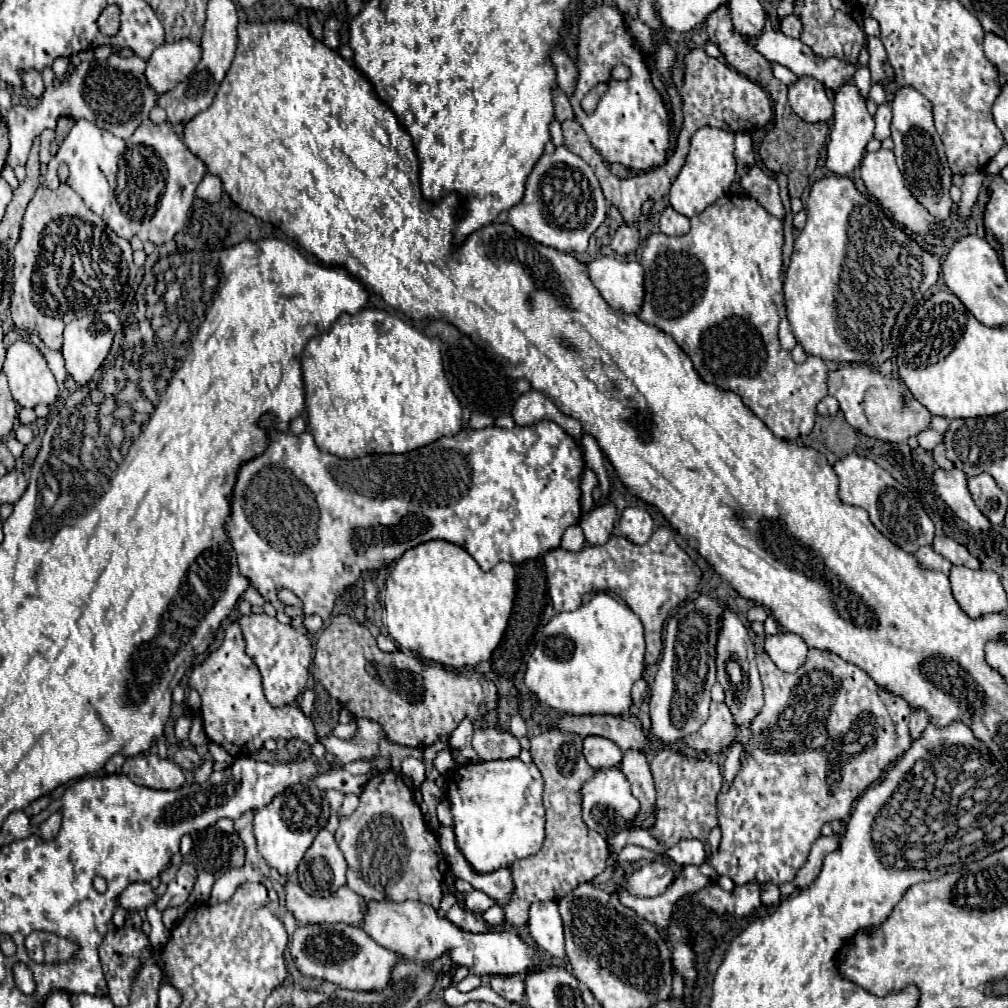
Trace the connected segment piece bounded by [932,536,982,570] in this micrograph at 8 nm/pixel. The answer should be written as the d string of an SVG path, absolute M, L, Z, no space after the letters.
M938 536L938 538L934 538L932 548L934 548L936 552L940 552L944 558L948 558L952 564L960 564L960 566L974 568L974 570L982 568L980 560L974 558L974 556L966 550L966 546L958 544L956 540L952 540L952 538L948 538L948 536Z

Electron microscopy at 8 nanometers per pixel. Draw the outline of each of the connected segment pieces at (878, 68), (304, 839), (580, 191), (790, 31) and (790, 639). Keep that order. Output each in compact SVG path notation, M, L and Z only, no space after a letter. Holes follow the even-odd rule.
M870 36L868 40L870 40L870 48L868 48L870 64L868 64L868 68L872 72L872 80L882 86L882 80L894 80L894 70L892 70L892 66L888 66L886 50L884 50L884 44L880 42L880 38Z
M296 784L284 790L268 806L260 808L254 816L254 834L258 842L258 852L282 876L294 874L306 850L314 842L316 834L326 826L330 812L332 810L330 810L328 800L324 798L324 792L318 790L316 786Z
M560 146L554 150L554 154L544 154L534 170L530 172L528 176L528 182L526 182L526 192L524 192L524 198L508 212L508 224L514 226L520 234L544 244L544 246L552 246L556 250L562 250L562 252L584 252L588 248L588 240L590 236L596 232L596 228L606 220L606 200L604 200L604 194L600 190L600 184L598 184L598 178L594 176L592 168L576 154L572 154L566 146ZM566 178L574 178L574 188L570 194L564 194L562 188L564 188L564 182Z
M790 14L790 16L784 16L784 20L780 20L780 28L786 36L790 38L798 38L802 34L802 22L800 22L800 16L796 14Z
M790 632L768 636L764 642L764 650L784 672L796 672L804 664L804 658L808 654L806 642L798 634Z

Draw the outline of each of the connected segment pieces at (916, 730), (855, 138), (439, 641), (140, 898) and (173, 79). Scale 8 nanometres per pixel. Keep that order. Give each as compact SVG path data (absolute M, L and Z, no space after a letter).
M912 710L912 714L910 714L910 736L912 736L912 740L920 738L920 734L924 732L924 726L928 726L926 712Z
M844 84L840 90L836 90L834 98L834 126L830 130L830 140L826 146L826 168L832 174L848 176L862 162L866 144L872 140L872 132L874 118L868 114L866 104L858 94L858 88L854 84Z
M430 540L406 550L388 576L384 594L386 628L390 638L402 650L410 650L422 658L452 668L476 666L482 660L488 660L500 644L514 608L514 596L516 572L510 562L500 562L490 572L484 572L462 546L444 540Z
M142 882L142 884L130 884L118 898L118 904L122 908L126 908L128 912L138 912L138 910L144 910L148 908L150 904L154 904L158 900L154 888L148 884L148 882Z
M182 38L180 42L164 44L154 50L154 54L148 60L146 78L158 94L164 94L172 90L176 84L184 82L198 62L200 46L188 38Z

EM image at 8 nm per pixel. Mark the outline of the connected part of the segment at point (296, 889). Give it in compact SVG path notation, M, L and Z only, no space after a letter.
M284 882L286 910L300 924L324 924L324 922L346 922L360 926L366 906L364 898L352 892L348 886L340 886L328 896L310 896L298 882Z

